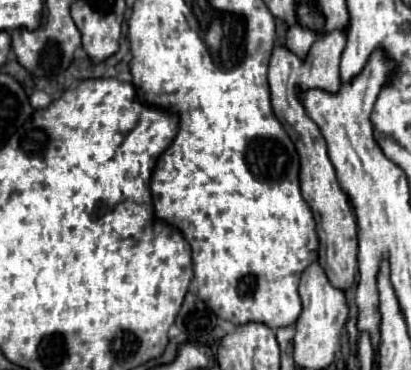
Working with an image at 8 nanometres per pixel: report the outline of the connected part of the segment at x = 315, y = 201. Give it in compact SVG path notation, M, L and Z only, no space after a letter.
M347 27L337 29L331 33L323 33L317 43L311 45L309 53L299 59L293 51L289 51L285 45L275 45L271 53L269 63L269 89L271 89L271 105L273 113L295 143L295 149L299 153L299 181L301 181L301 193L303 199L309 203L315 223L317 223L317 237L319 237L319 263L327 271L331 283L339 289L349 289L355 279L357 271L357 251L359 251L359 227L357 219L351 207L351 201L347 193L341 189L335 167L329 161L327 155L327 143L319 131L319 127L309 119L299 93L309 89L323 89L327 93L337 93L341 89L339 79L339 59L341 51L347 41Z

